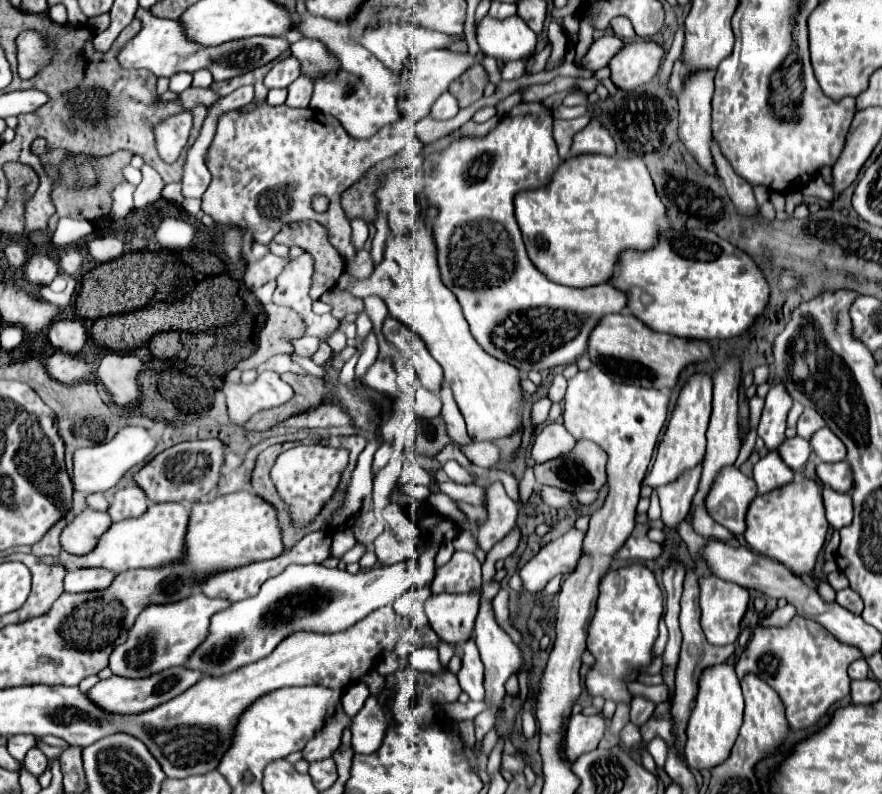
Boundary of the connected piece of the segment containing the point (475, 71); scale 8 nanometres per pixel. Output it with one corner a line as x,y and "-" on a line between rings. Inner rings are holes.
477,64
477,66
471,66
467,72
463,72
457,78
457,82
449,86
449,92
455,94
459,100
459,106
465,108
483,96
483,90
487,84
489,84
489,74
481,64

